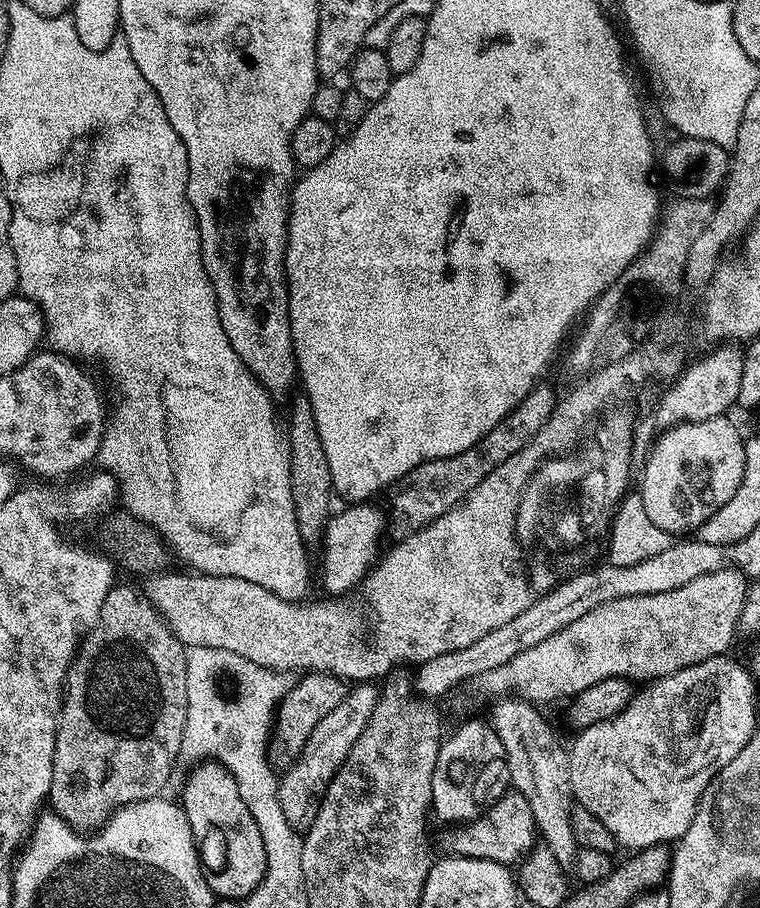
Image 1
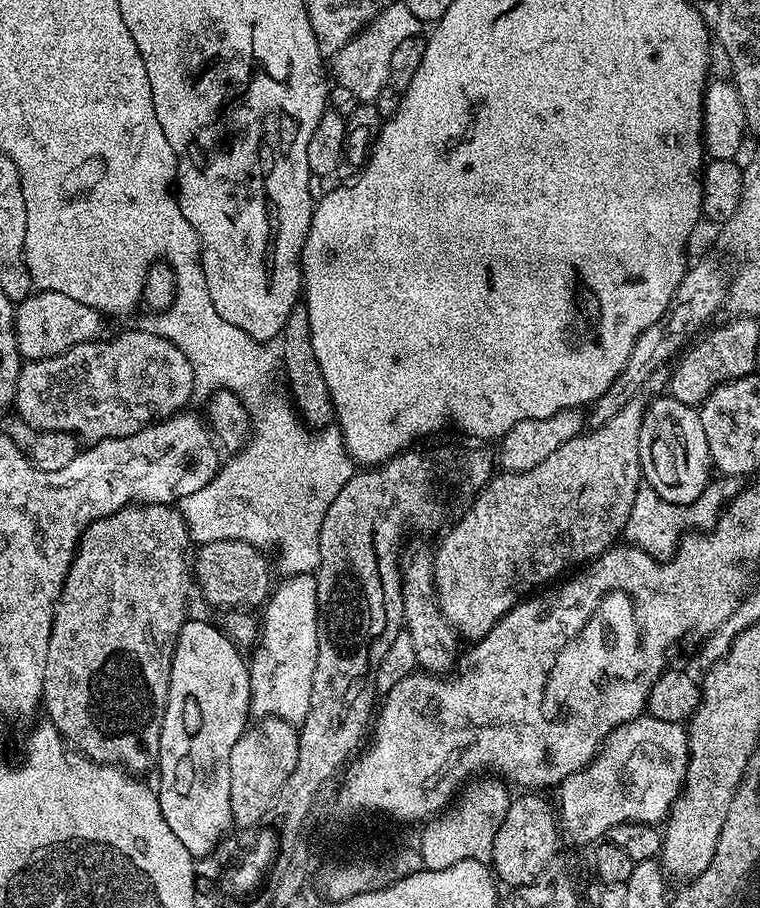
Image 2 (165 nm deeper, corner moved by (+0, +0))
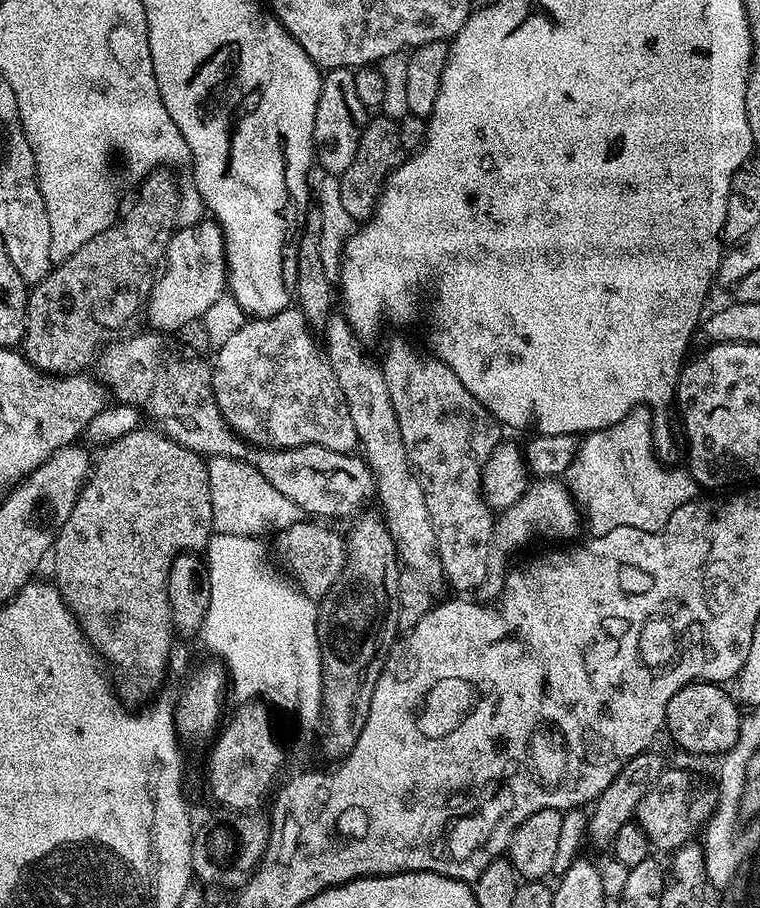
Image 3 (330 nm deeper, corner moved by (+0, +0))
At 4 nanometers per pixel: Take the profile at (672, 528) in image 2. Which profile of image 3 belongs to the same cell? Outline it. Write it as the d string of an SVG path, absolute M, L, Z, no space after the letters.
M639 404L628 411L626 418L614 422L609 428L587 433L581 439L578 454L568 467L566 483L582 513L583 523L592 536L610 534L610 530L618 526L634 526L638 530L661 532L666 522L670 522L670 514L674 514L674 510L697 499L698 485L695 478L683 467L667 468L664 465L667 463L658 455L654 447L652 414L653 409L647 404Z

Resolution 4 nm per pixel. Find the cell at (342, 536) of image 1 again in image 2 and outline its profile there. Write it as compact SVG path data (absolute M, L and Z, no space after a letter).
M292 574L289 575L289 580L284 580L273 587L268 603L263 605L262 613L264 612L264 620L258 624L258 643L255 645L254 653L256 657L251 657L248 665L248 673L250 674L250 706L248 707L251 719L259 721L266 719L268 716L277 716L284 719L286 722L299 726L303 724L306 714L310 714L310 686L314 686L314 670L318 666L318 602L316 601L316 577L312 574Z

